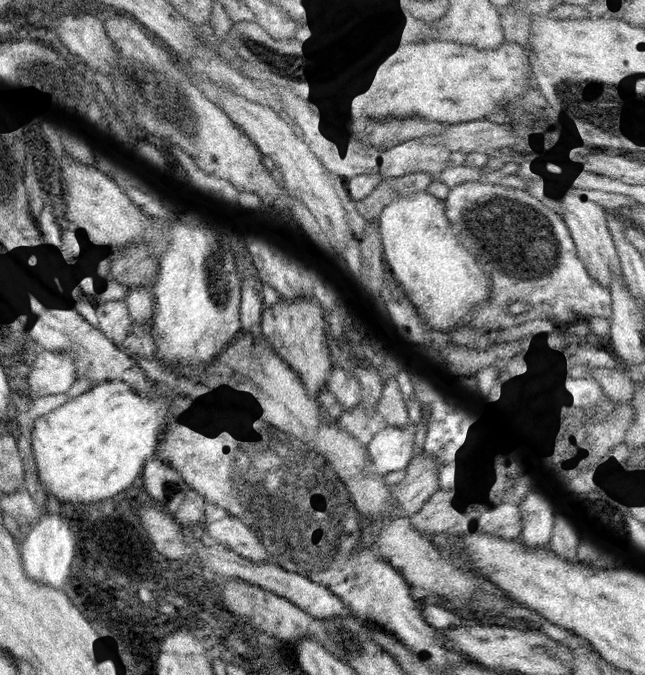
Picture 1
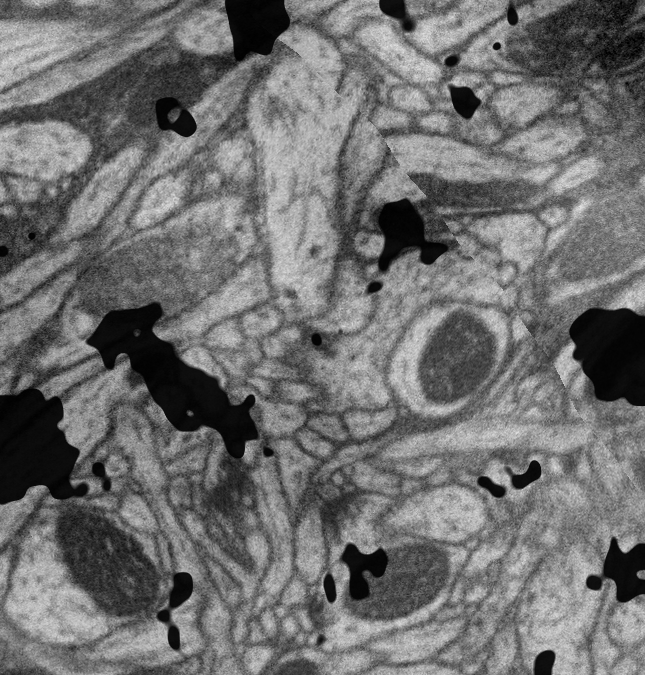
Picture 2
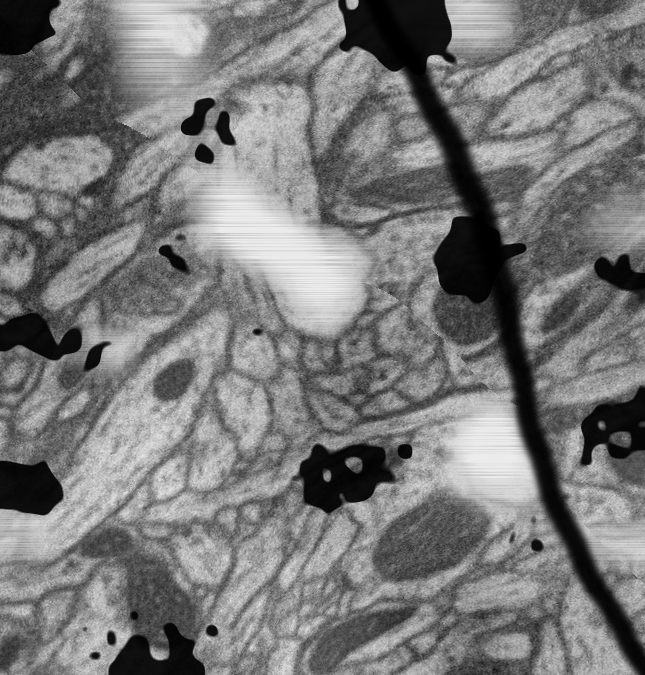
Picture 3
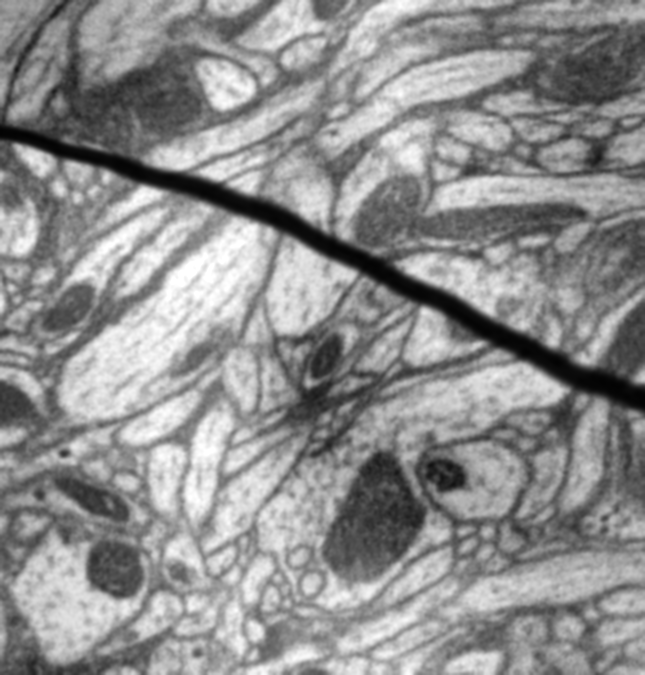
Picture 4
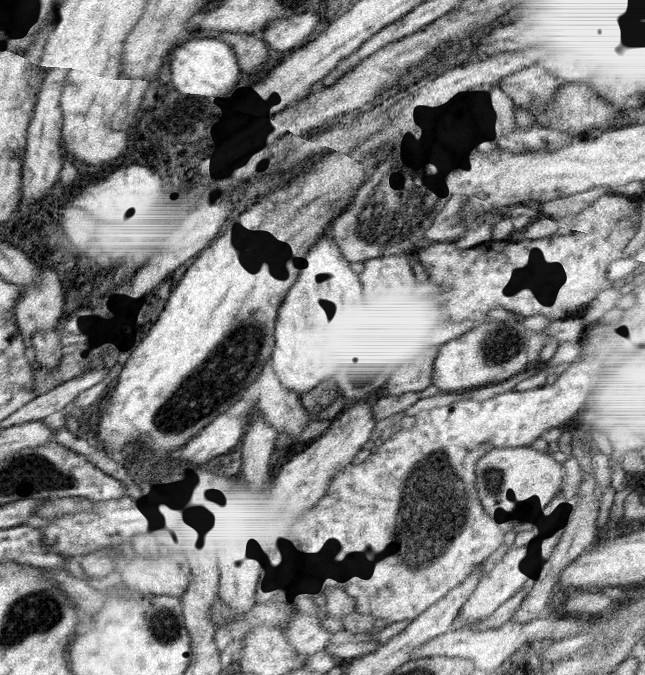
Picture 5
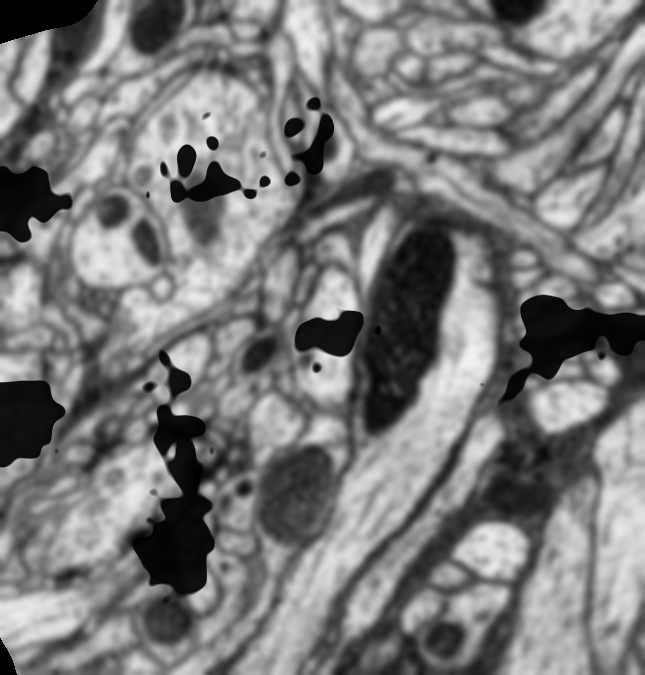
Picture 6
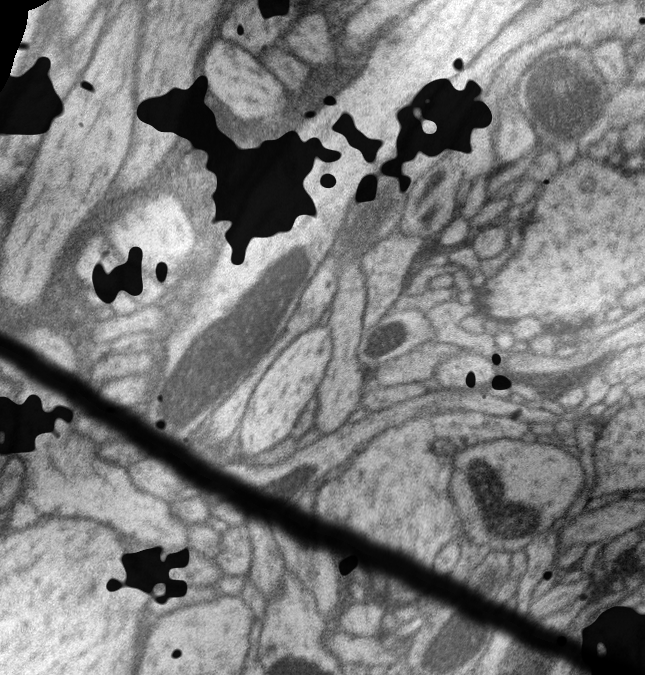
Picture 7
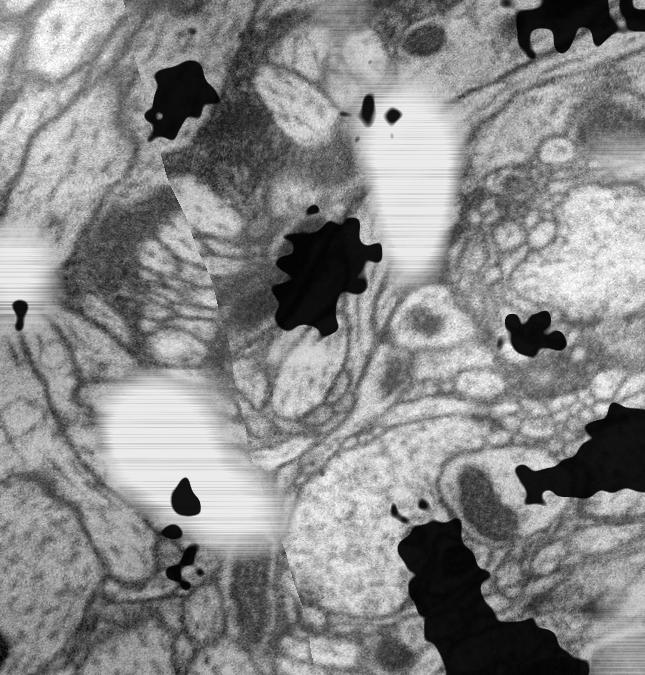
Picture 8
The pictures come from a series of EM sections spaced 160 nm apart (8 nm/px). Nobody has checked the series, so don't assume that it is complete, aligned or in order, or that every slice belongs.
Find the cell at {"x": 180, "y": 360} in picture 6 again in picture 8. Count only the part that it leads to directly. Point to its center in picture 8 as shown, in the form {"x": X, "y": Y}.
{"x": 487, "y": 385}

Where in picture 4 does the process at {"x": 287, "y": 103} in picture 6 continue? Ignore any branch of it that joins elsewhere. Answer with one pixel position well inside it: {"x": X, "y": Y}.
{"x": 240, "y": 500}

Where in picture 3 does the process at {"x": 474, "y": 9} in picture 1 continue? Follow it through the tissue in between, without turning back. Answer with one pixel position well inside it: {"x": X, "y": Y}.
{"x": 632, "y": 595}

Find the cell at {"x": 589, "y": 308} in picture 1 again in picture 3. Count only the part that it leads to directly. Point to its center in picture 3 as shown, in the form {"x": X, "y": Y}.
{"x": 421, "y": 534}

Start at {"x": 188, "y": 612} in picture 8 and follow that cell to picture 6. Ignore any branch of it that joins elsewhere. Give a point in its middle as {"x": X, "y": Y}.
{"x": 443, "y": 177}

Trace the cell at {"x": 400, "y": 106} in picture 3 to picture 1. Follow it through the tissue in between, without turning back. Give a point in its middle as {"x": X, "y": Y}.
{"x": 113, "y": 317}

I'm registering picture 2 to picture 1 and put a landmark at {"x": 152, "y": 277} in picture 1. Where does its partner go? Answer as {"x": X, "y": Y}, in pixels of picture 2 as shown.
{"x": 410, "y": 133}

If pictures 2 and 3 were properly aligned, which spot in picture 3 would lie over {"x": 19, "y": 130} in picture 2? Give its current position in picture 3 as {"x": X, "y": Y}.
{"x": 34, "y": 138}

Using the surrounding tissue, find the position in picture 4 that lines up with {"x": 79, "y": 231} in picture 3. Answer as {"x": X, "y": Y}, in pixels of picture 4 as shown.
{"x": 80, "y": 186}

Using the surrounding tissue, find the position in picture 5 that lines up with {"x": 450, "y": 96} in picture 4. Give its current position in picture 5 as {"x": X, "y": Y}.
{"x": 429, "y": 61}

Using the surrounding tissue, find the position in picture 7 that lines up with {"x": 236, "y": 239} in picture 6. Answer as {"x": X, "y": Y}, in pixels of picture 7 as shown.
{"x": 372, "y": 480}

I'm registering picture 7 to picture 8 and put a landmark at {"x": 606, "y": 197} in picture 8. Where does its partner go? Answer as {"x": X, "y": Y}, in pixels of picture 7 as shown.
{"x": 581, "y": 193}

